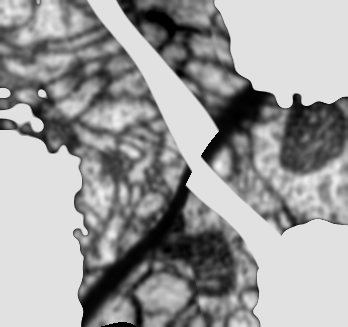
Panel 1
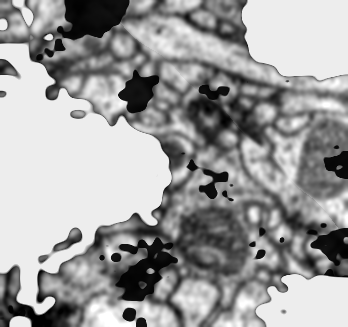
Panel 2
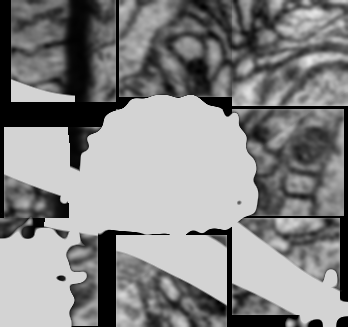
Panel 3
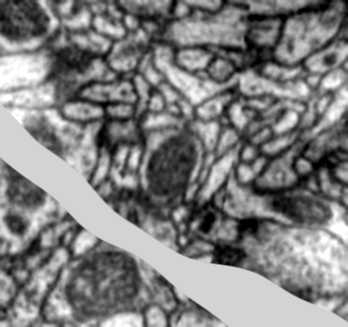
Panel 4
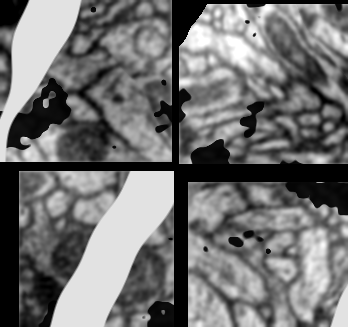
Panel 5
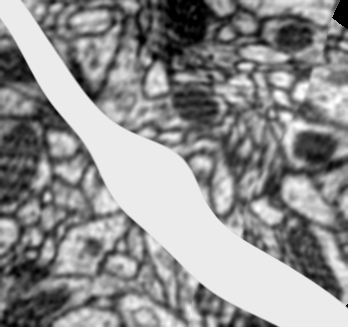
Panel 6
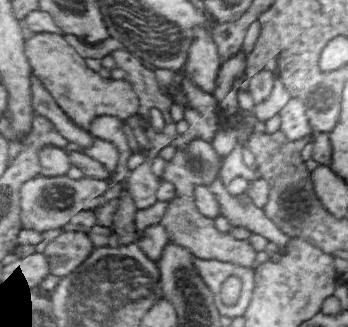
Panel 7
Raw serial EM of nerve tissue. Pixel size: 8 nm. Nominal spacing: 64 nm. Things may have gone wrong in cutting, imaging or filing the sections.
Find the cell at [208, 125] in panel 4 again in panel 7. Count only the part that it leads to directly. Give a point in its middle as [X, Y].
[106, 152]

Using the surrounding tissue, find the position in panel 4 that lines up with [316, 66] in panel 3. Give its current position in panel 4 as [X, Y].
[330, 230]

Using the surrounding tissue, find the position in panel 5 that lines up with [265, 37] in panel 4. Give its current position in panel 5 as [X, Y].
[230, 227]

